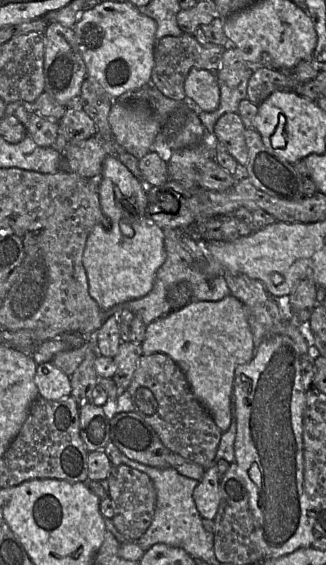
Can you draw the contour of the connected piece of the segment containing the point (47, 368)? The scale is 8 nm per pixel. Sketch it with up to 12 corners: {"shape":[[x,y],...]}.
{"shape":[[51,362],[37,365],[39,395],[71,396],[70,376]]}

